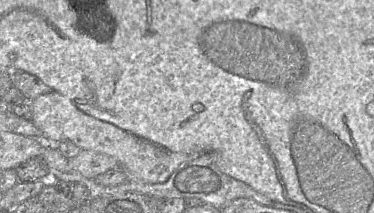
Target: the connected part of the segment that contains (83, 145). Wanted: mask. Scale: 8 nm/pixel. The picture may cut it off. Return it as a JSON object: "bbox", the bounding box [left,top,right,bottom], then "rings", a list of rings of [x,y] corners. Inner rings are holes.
{"bbox":[30,91,199,184],"rings":[[[56,91],[39,95],[30,103],[32,106],[32,122],[39,129],[41,139],[45,143],[72,141],[81,150],[91,150],[110,155],[117,160],[118,167],[126,175],[126,180],[150,184],[163,183],[181,164],[199,157],[182,152],[168,151],[109,122],[94,118],[81,111],[70,99]]]}

